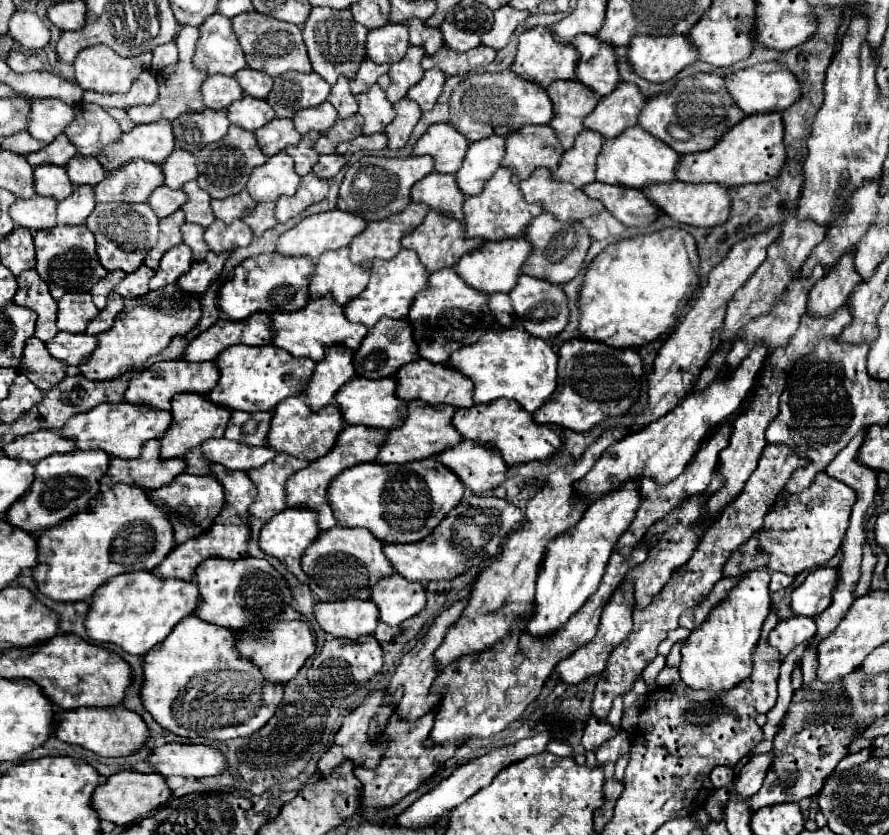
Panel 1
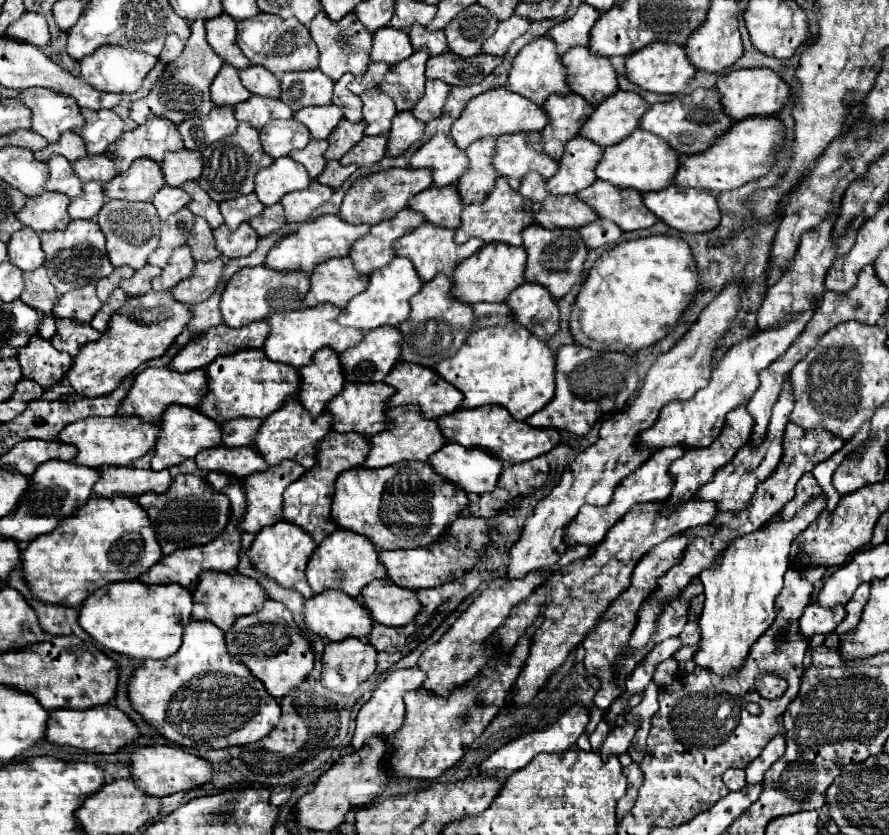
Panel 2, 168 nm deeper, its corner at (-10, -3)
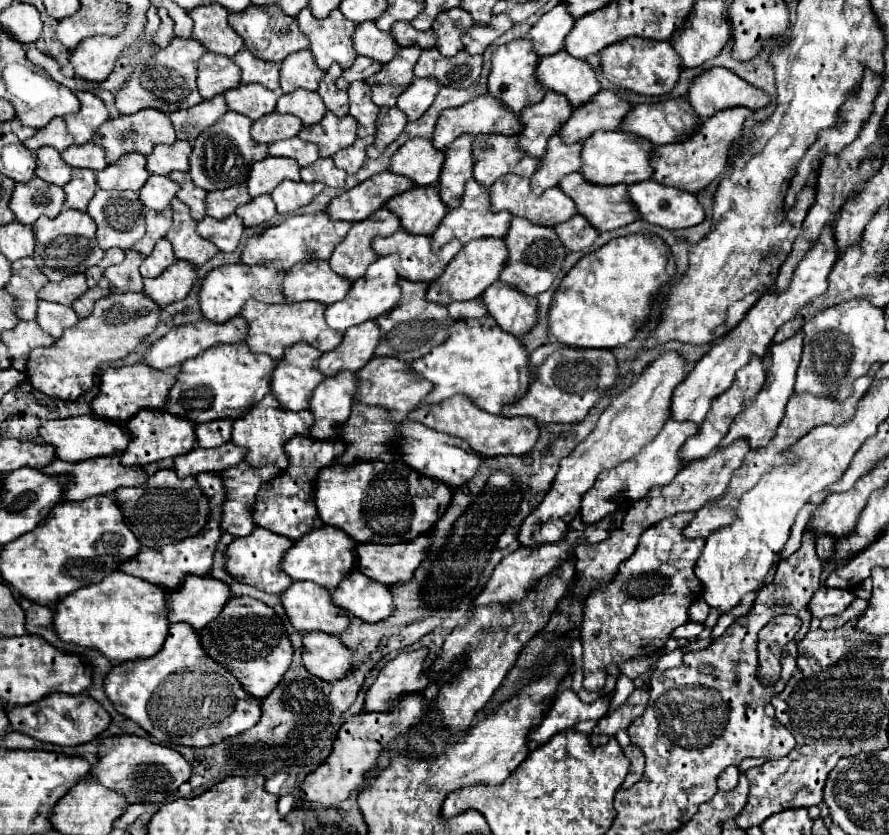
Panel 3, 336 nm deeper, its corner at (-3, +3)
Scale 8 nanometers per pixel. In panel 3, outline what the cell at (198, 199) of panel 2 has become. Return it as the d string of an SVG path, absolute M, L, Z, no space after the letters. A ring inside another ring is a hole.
M183 174L181 180L179 180L179 186L181 190L177 192L177 198L189 206L191 210L191 216L199 222L207 212L205 212L205 196L207 192L205 190L199 190L199 186L195 186L191 182L191 176L189 174Z

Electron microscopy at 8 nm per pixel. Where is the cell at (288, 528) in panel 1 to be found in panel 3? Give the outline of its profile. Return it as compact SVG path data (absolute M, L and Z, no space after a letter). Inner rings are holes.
M255 528L249 536L245 538L235 538L227 550L225 550L225 568L235 576L235 580L249 584L257 590L269 592L269 594L281 594L283 590L287 590L287 586L291 586L291 578L287 578L287 574L279 568L279 562L283 558L283 554L293 546L293 542L285 536L273 534L265 528Z

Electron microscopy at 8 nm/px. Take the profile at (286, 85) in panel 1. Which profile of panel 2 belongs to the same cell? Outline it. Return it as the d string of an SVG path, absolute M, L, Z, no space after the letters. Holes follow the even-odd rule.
M320 70L288 72L282 76L280 100L298 112L306 106L326 106L332 102L334 82Z

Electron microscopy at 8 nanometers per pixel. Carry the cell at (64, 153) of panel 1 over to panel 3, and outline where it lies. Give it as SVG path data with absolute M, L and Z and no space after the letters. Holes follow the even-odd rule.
M53 118L47 126L39 128L31 138L27 138L27 142L23 142L23 146L29 150L37 150L41 146L53 146L59 152L63 152L71 144L73 144L73 138L67 132L63 118Z

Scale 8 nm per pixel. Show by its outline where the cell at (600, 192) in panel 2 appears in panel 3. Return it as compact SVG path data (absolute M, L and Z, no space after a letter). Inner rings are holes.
M575 172L575 174L569 174L567 178L563 178L563 182L559 182L559 188L575 202L577 212L581 216L585 216L587 222L591 222L591 226L595 226L595 230L599 230L599 232L609 232L609 230L627 226L639 218L635 204L627 196L627 190L625 190L627 186L595 186L595 184L587 182L579 172Z

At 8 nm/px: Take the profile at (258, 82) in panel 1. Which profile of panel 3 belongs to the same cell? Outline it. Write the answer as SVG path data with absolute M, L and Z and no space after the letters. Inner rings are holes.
M247 48L235 54L233 62L241 68L241 82L243 84L261 84L267 90L279 90L279 64L263 62L255 58L255 54L247 54Z

